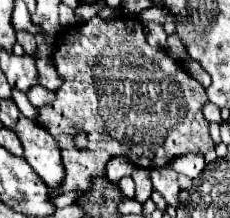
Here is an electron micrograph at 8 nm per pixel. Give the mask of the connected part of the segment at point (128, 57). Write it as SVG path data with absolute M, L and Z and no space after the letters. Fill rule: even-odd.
M98 17L90 19L80 27L72 27L56 35L56 51L52 55L56 71L62 85L54 91L54 101L44 109L38 109L38 123L50 131L62 151L62 165L66 171L64 183L50 189L50 197L58 197L76 189L90 189L94 175L104 175L104 163L112 155L126 155L136 167L162 167L174 157L184 153L208 153L214 149L214 141L208 135L208 121L202 115L202 105L208 101L204 87L192 79L182 65L170 59L164 49L154 49L148 45L144 27L140 21L130 17L116 17L102 21ZM78 131L88 133L86 155L80 155L72 135Z

